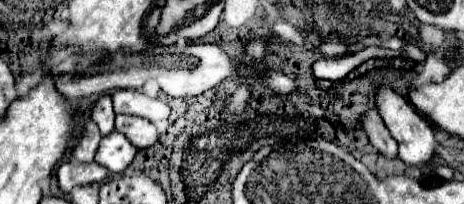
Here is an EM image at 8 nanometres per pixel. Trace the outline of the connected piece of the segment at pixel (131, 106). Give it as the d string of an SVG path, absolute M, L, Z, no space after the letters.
M116 90L112 94L116 114L132 114L150 122L160 122L170 116L170 106L160 98L150 98L138 90Z

